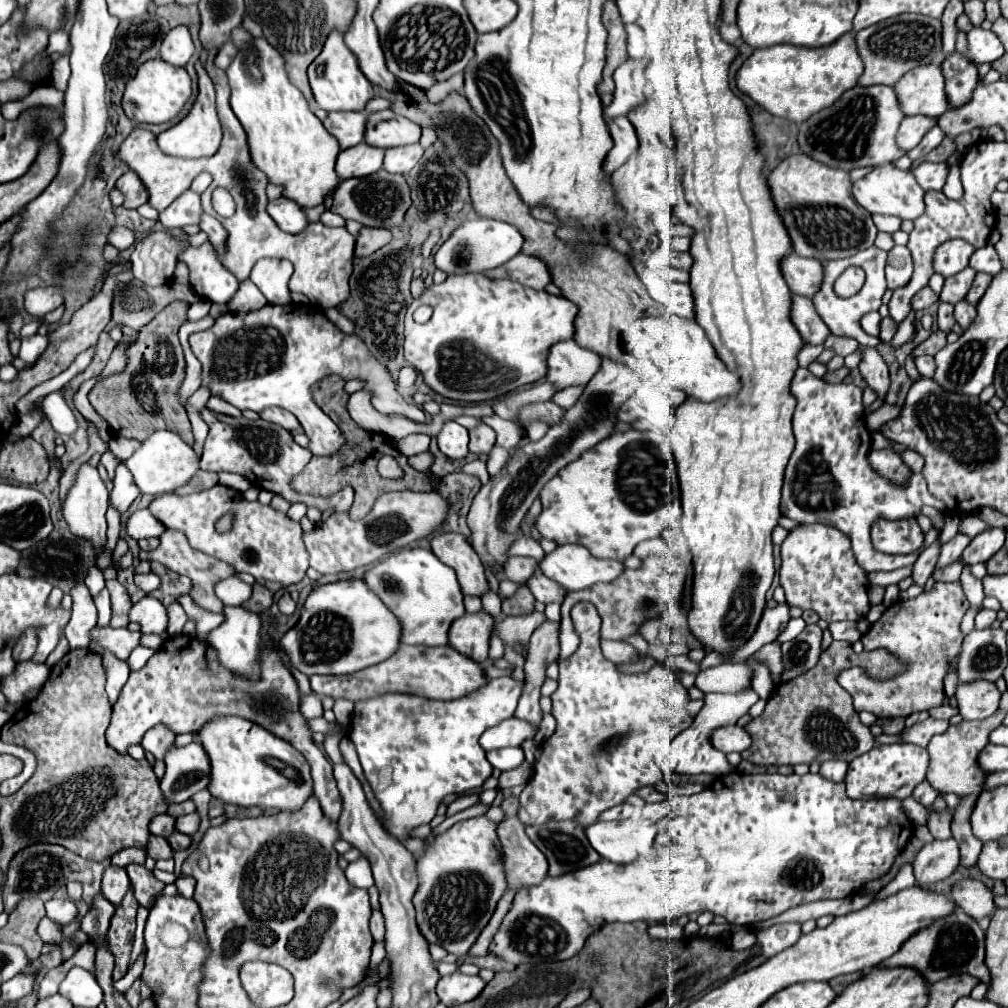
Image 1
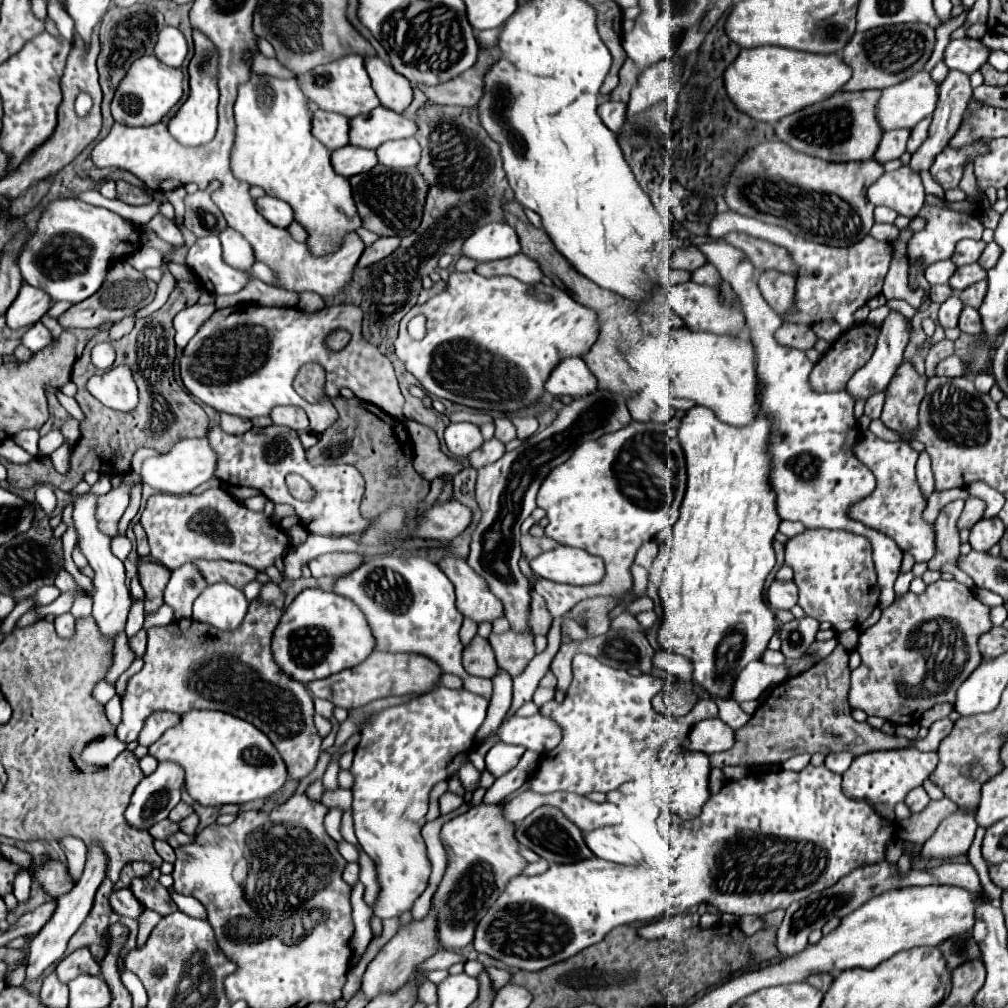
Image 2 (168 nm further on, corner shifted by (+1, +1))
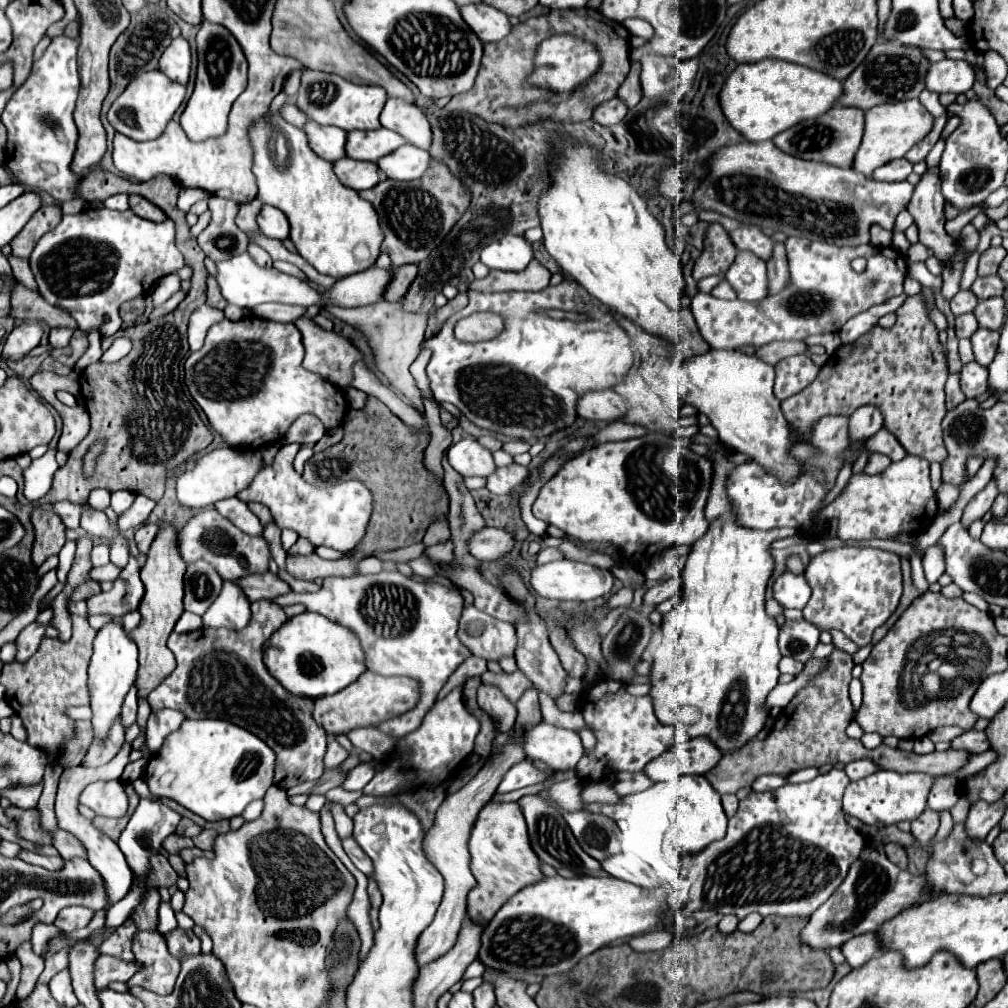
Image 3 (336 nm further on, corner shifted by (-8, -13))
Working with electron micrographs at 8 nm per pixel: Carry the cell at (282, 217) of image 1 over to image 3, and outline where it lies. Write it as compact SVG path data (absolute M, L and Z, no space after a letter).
M263 205L261 213L257 217L257 223L259 223L259 229L267 237L273 237L273 239L279 239L279 241L289 237L289 221L287 221L285 213L279 211L277 207Z

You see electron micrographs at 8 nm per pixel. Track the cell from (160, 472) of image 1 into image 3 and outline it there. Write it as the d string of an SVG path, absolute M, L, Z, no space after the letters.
M225 447L215 449L211 453L205 453L197 459L195 467L191 471L185 471L177 479L177 499L185 507L203 509L207 505L213 505L221 499L235 497L239 491L243 491L255 477L255 473L263 467L261 451L247 449L247 447Z

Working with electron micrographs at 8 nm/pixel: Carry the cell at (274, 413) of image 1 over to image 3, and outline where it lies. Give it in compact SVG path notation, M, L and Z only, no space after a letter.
M301 415L293 421L289 431L285 433L283 443L299 443L299 445L315 445L325 435L323 423L315 415Z

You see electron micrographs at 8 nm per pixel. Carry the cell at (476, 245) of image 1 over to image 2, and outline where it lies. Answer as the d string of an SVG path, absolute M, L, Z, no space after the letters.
M508 223L482 225L464 243L464 255L476 261L506 259L516 253L520 253L518 235Z

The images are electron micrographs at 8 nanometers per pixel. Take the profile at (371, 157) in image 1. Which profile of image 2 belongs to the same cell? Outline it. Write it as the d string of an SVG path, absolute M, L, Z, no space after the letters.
M344 145L332 151L332 167L338 175L352 177L358 173L366 173L376 165L376 151L362 149L354 145Z

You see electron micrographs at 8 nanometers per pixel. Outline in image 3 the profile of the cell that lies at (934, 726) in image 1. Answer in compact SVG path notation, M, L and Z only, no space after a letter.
M965 731L951 741L951 749L963 749L967 753L983 753L989 749L989 741L983 731Z

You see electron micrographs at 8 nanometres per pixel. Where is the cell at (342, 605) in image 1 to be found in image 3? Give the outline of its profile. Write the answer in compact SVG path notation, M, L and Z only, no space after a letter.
M311 611L287 619L287 623L273 633L265 645L265 665L287 691L311 699L333 695L367 671L359 637L351 629Z

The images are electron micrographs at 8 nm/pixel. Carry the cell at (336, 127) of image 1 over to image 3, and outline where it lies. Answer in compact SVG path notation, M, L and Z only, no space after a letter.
M315 121L305 123L305 133L309 137L311 149L327 159L327 161L339 161L345 157L345 143L347 143L347 133L339 127L325 127Z

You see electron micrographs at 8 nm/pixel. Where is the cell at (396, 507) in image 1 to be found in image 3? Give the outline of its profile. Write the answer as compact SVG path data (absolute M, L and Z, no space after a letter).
M483 527L475 531L467 543L469 553L481 561L495 561L505 553L509 553L511 547L513 547L513 537L507 531L495 527Z

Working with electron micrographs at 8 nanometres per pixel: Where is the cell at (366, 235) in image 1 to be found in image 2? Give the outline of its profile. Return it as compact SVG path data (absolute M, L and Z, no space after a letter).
M380 237L374 245L366 247L360 261L358 261L358 267L370 267L386 257L390 257L394 253L394 249L400 247L400 239L398 237Z

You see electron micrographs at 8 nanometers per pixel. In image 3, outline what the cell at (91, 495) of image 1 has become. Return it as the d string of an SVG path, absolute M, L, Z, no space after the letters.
M115 617L111 623L101 627L95 637L93 657L89 665L89 693L93 709L93 731L95 737L105 737L113 719L119 715L123 699L137 677L137 647L131 635L123 629L121 617Z

